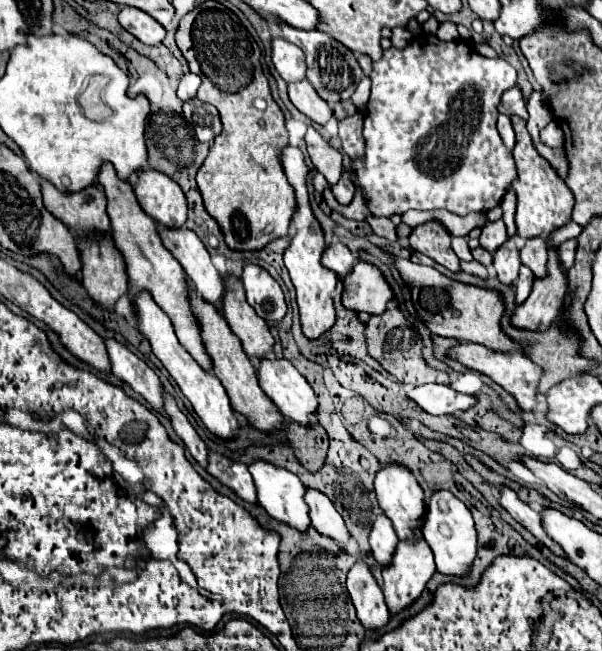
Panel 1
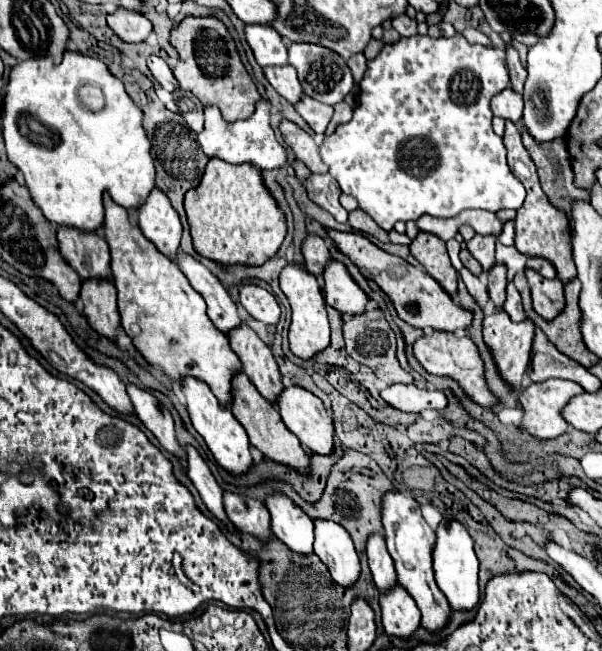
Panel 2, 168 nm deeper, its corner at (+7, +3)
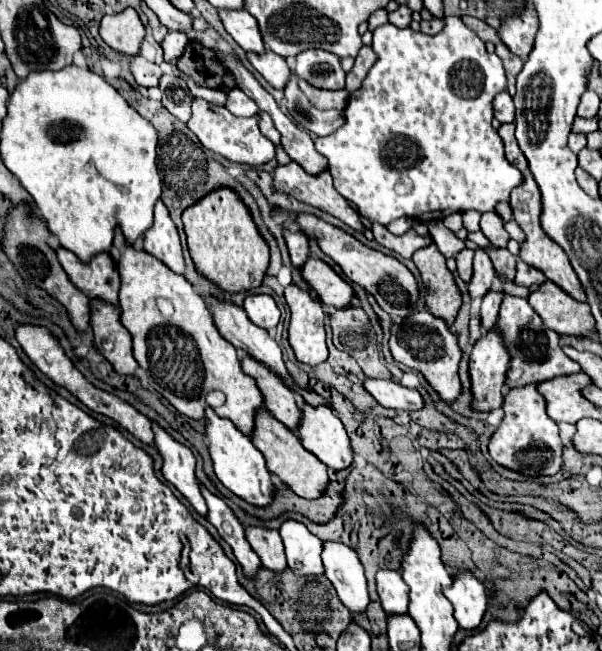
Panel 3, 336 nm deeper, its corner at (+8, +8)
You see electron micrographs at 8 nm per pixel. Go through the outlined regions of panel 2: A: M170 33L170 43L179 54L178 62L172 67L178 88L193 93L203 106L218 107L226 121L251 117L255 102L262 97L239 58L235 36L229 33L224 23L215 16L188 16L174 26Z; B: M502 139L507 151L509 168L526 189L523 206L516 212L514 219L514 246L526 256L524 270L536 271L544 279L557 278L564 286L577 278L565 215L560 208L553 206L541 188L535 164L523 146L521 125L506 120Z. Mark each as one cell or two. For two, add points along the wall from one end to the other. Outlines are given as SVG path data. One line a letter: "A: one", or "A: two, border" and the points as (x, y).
A: one
B: two, border (526, 258), (528, 256), (541, 256), (552, 265), (556, 272), (556, 277)

